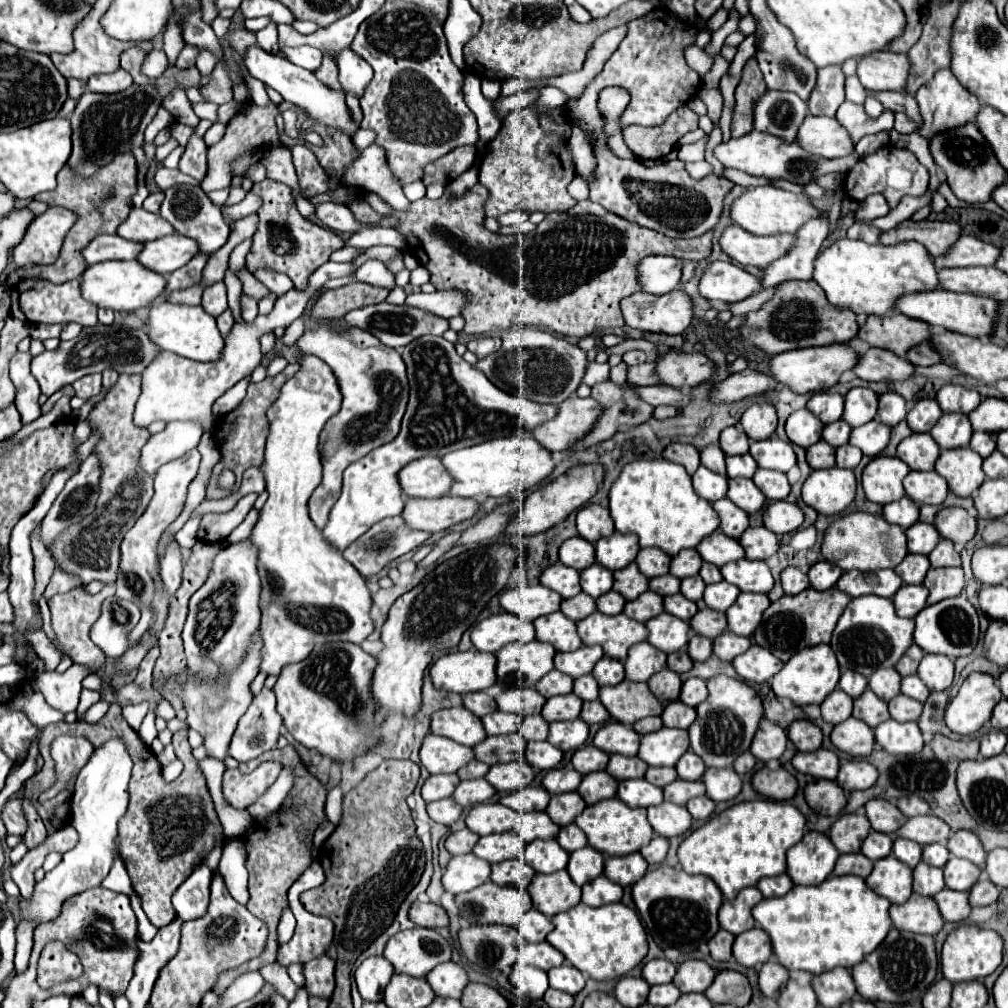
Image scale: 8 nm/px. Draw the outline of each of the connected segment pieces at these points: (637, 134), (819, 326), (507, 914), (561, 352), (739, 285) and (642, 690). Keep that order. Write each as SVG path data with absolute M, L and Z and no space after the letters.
M687 105L675 109L663 125L657 127L643 127L643 125L629 125L623 129L623 137L627 147L639 159L661 159L665 157L675 143L689 131L697 129L697 113L693 113Z
M785 281L777 289L775 297L763 305L763 309L749 313L745 325L741 327L743 337L771 353L785 353L791 349L819 347L829 343L847 343L859 331L855 323L855 313L849 309L837 309L825 299L825 291L815 281Z
M491 881L455 895L459 915L469 925L509 925L515 927L531 909L531 897L517 887L499 887Z
M513 327L509 335L501 339L503 345L499 351L477 361L477 369L481 369L495 387L511 395L531 399L535 403L553 405L563 403L577 391L587 369L587 357L577 345L569 343L567 339L555 337L549 331L539 331L531 327Z
M715 261L705 269L699 291L709 301L737 303L761 291L761 283L757 277L729 261Z
M627 679L615 687L601 687L599 701L615 721L625 725L633 725L643 717L663 713L661 701L655 699L647 683L631 683Z

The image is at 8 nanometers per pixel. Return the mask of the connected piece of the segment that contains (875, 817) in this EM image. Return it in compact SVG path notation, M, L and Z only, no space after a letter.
M871 799L865 805L867 817L871 821L871 827L879 833L893 835L905 821L907 817L897 809L897 805L885 801L885 799Z

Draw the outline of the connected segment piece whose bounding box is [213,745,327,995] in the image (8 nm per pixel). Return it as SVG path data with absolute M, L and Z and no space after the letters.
M287 745L283 749L271 749L267 753L263 753L261 757L253 759L251 765L255 765L255 761L277 761L283 767L291 767L295 773L293 779L293 787L287 795L287 803L283 803L283 807L279 811L275 811L271 817L263 819L263 821L255 821L243 835L243 849L247 853L247 865L249 873L248 890L251 893L249 899L249 911L255 913L267 927L269 927L269 937L267 937L267 945L265 951L261 953L261 957L255 957L253 961L243 963L239 969L231 969L227 973L219 975L219 981L215 985L215 993L221 995L227 991L227 987L239 977L239 973L247 973L247 971L257 971L269 963L275 963L275 955L277 955L277 923L279 917L283 913L283 909L287 907L287 889L297 881L297 877L311 865L311 853L309 847L305 845L305 841L301 839L301 833L309 833L313 835L315 829L321 825L321 821L325 819L325 795L327 789L307 771L307 767L299 761L297 751Z

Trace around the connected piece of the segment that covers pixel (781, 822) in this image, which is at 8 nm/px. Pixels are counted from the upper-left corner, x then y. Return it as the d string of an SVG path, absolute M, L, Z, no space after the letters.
M757 799L731 805L723 813L709 819L703 827L695 829L679 845L677 857L685 873L711 877L721 889L723 897L731 901L741 889L757 885L761 877L785 873L785 853L789 847L799 843L803 835L805 817L797 807Z

